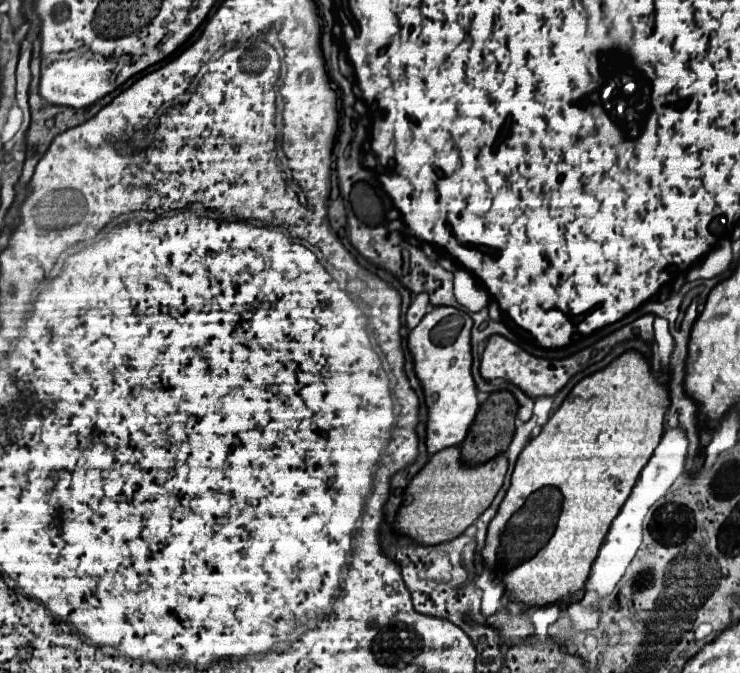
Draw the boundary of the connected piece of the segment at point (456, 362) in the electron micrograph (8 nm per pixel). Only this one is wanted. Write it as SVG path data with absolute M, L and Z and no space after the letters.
M433 308L417 328L409 332L407 346L413 356L415 376L421 382L427 406L425 446L429 456L439 450L459 446L477 414L477 388L471 376L471 326L473 320L463 308Z

